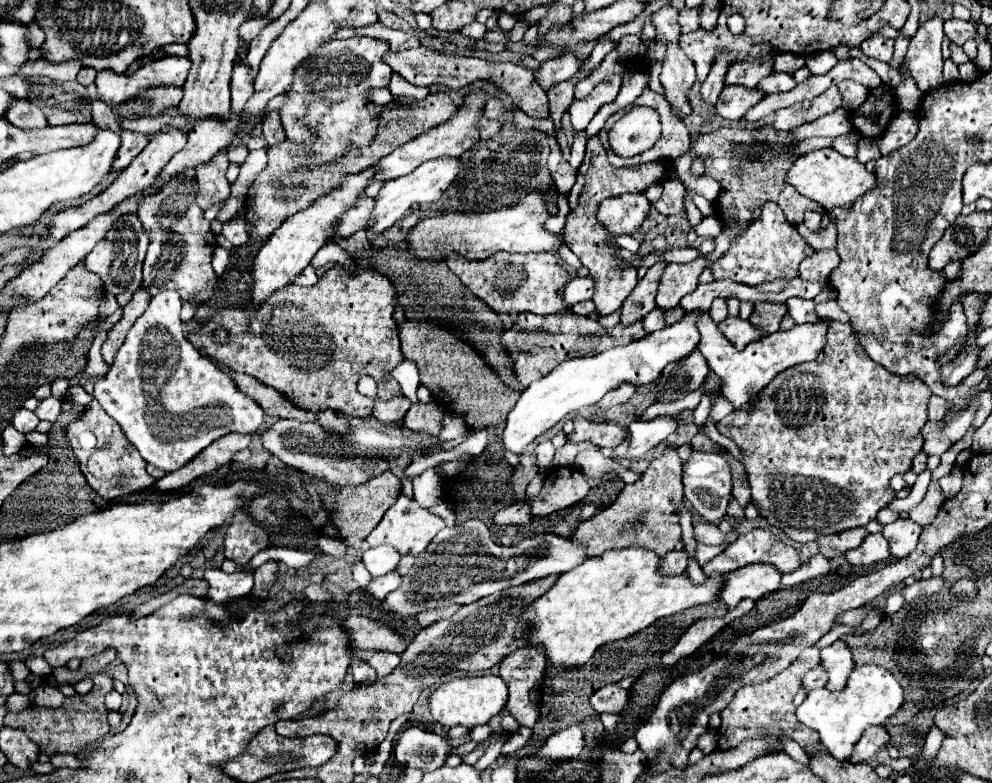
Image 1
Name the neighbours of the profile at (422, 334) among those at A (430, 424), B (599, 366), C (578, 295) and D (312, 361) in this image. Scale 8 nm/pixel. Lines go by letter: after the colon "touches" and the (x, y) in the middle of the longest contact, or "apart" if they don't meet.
A: touches (438, 406)
B: touches (513, 406)
C: apart
D: touches (399, 342)

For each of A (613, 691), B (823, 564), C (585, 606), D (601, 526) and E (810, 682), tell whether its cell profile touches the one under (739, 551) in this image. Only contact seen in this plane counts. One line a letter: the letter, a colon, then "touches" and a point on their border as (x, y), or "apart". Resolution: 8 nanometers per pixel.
A: apart
B: touches (794, 569)
C: touches (715, 573)
D: apart
E: apart

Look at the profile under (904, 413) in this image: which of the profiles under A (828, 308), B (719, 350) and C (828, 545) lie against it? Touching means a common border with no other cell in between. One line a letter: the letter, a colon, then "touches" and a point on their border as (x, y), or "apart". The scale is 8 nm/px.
A: touches (840, 321)
B: touches (770, 382)
C: touches (839, 531)

